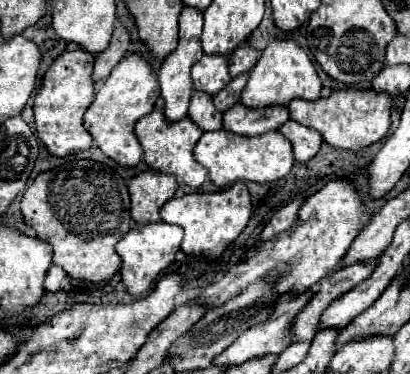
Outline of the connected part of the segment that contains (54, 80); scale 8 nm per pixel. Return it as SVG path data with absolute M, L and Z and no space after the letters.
M73 49L59 55L43 77L41 89L33 103L33 113L37 135L53 157L67 157L71 153L87 151L93 143L93 139L83 127L83 115L95 97L91 73L93 73L93 57L89 57L89 53L81 53L81 49Z

